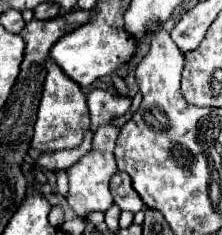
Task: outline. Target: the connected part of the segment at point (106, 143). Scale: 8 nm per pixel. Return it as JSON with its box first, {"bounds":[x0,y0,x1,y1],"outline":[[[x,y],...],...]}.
{"bounds":[66,124,120,218],"outline":[[[104,124],[94,132],[92,138],[92,148],[88,154],[84,154],[76,164],[72,164],[70,168],[66,168],[68,174],[68,184],[70,184],[70,192],[68,192],[68,204],[72,206],[72,210],[86,218],[90,212],[102,210],[106,212],[114,202],[110,196],[110,176],[116,172],[116,160],[114,160],[114,142],[118,138],[120,128],[112,126],[112,124]]]}

